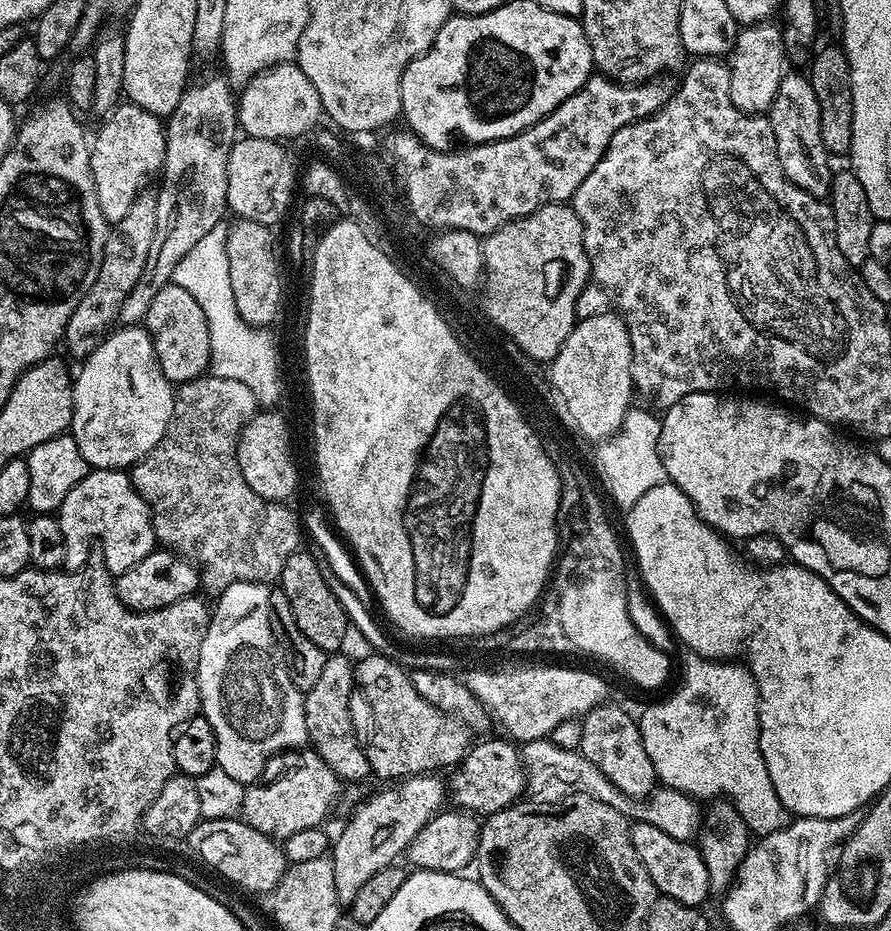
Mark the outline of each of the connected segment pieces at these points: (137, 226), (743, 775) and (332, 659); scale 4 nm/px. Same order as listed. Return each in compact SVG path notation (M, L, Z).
M147 188L134 200L130 210L126 212L126 217L111 225L106 246L103 247L102 266L99 267L98 278L75 307L74 313L64 327L63 345L72 357L78 358L77 360L87 359L101 338L119 319L122 302L137 285L143 267L146 266L146 257L154 240L156 221L157 191Z
M695 654L685 657L684 681L681 682L680 689L669 700L660 700L657 704L650 705L638 716L642 746L654 766L657 781L665 788L685 792L693 798L716 798L723 794L736 805L740 816L748 823L748 831L753 837L769 836L778 830L788 828L792 821L792 813L778 798L770 782L766 762L762 758L760 695L752 673L740 662L706 660Z
M344 654L328 656L326 666L322 666L322 675L308 692L304 693L304 717L308 731L308 744L311 751L317 752L339 776L341 781L364 780L372 776L372 767L368 753L362 747L362 740L356 737L356 724L352 721L352 688L357 687L353 661Z

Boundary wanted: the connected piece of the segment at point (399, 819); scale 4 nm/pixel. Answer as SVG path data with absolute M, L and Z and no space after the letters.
M436 774L409 776L395 786L381 787L384 788L381 792L374 793L365 804L357 806L352 821L341 830L337 840L335 837L330 848L330 859L334 866L334 890L338 890L338 902L342 906L350 906L354 902L354 894L358 894L360 887L369 878L374 878L374 874L378 874L378 870L399 861L402 854L407 853L414 834L418 834L418 830L422 830L422 826L426 826L426 822L445 807L446 784L445 781L443 784L439 780L440 778Z

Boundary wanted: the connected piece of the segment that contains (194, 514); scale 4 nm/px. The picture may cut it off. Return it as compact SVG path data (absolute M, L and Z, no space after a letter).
M205 374L198 377L197 380L179 385L174 392L174 410L166 434L162 434L158 446L154 446L154 450L150 450L150 454L146 454L130 469L132 485L135 486L136 492L146 502L148 513L152 516L152 530L157 541L165 549L175 552L176 555L184 557L185 560L192 561L200 573L203 591L213 592L213 594L225 592L231 584L239 580L253 580L256 584L267 585L279 581L282 566L286 566L286 558L290 558L290 554L301 547L302 524L298 516L295 516L288 509L289 505L287 503L263 500L261 496L254 494L254 490L250 490L250 486L246 486L246 478L242 478L242 470L238 466L236 444L240 440L240 432L248 425L249 420L256 415L257 411L258 405L254 390L250 390L250 386L245 386L242 382L234 382L234 378L222 378L221 376Z

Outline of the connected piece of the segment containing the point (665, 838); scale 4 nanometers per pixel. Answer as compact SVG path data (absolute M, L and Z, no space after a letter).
M635 821L629 827L630 842L642 862L646 866L646 874L654 882L660 896L668 896L672 900L682 902L691 908L700 908L703 900L710 896L712 883L706 870L706 862L702 862L702 854L695 843L670 838L666 830L658 830L658 826L650 826L650 822Z

